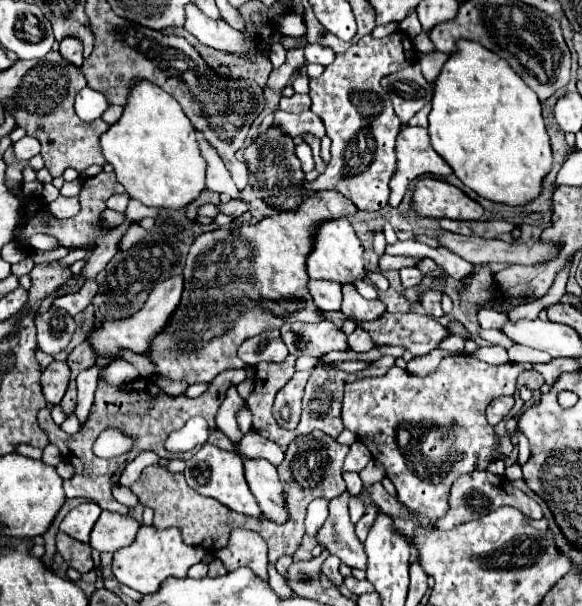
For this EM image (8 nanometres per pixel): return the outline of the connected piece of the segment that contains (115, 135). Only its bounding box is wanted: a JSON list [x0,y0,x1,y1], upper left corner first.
[101,84,207,210]

